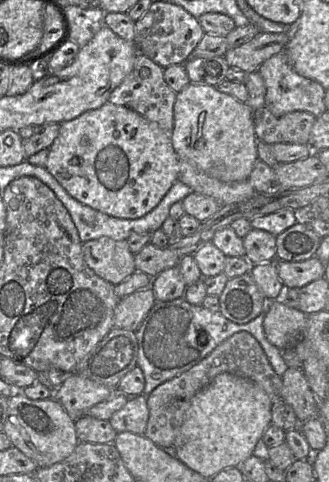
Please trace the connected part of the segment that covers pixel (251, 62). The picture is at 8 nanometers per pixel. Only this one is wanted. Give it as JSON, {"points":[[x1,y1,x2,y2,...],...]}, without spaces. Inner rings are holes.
{"points":[[259,33,241,46,228,49,223,57,230,67,251,73,270,57,284,51,289,41,290,35,286,33]]}

